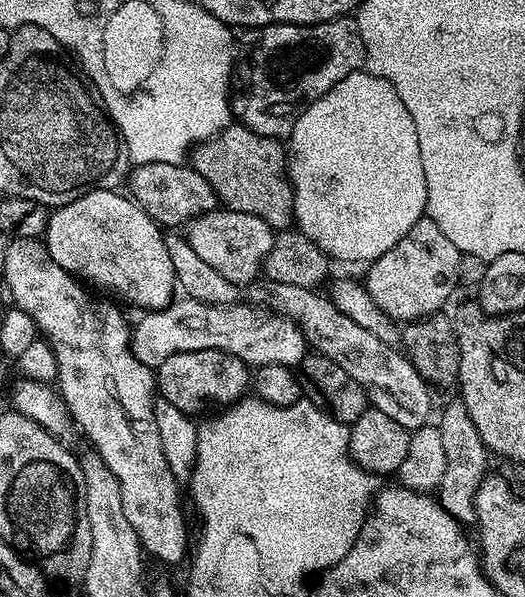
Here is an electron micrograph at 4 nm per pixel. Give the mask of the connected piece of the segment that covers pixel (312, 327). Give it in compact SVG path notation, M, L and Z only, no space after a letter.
M274 282L266 286L267 296L275 307L272 309L297 324L308 345L318 355L333 358L333 362L345 366L345 371L367 390L370 407L389 414L389 418L401 422L401 426L408 430L422 428L432 419L432 389L400 349L381 342L377 334L346 317L332 299L322 296L322 291Z

